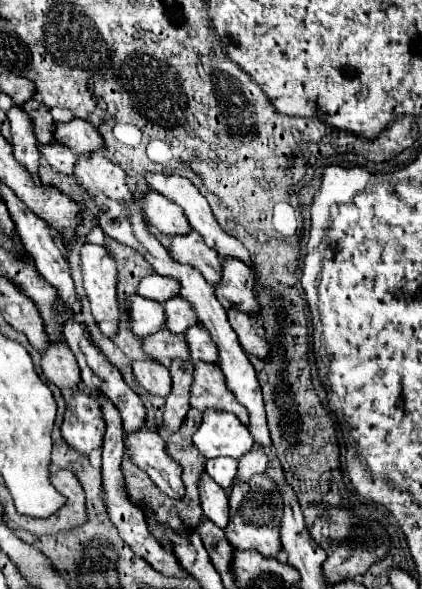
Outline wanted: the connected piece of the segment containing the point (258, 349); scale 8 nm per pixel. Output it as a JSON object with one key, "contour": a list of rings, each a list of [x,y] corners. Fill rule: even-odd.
{"contour":[[[229,309],[227,317],[229,317],[229,323],[231,323],[233,331],[239,337],[239,345],[249,355],[255,355],[255,357],[265,359],[265,361],[271,359],[271,347],[265,339],[265,329],[263,329],[263,325],[259,325],[255,321],[255,317],[251,317],[247,313],[239,313],[235,309]]]}

